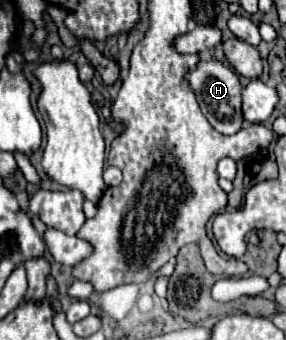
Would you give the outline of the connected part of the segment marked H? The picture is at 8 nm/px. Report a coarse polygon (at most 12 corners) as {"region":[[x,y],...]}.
{"region":[[219,61],[187,75],[201,111],[223,135],[243,127],[241,85]]}

